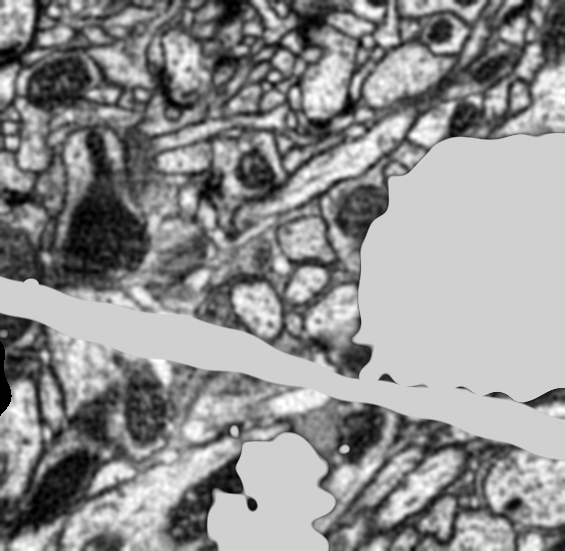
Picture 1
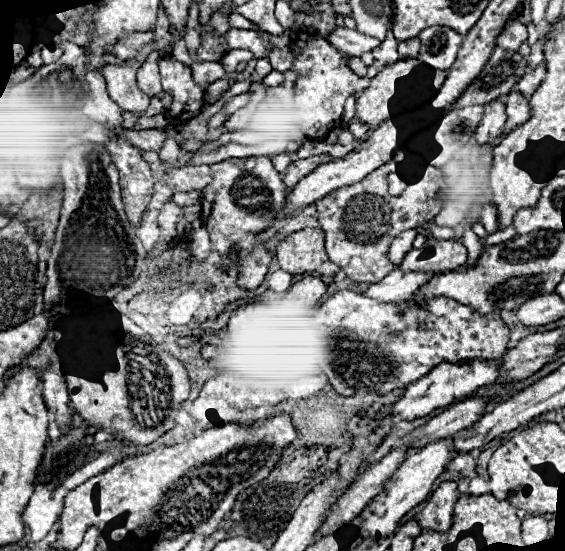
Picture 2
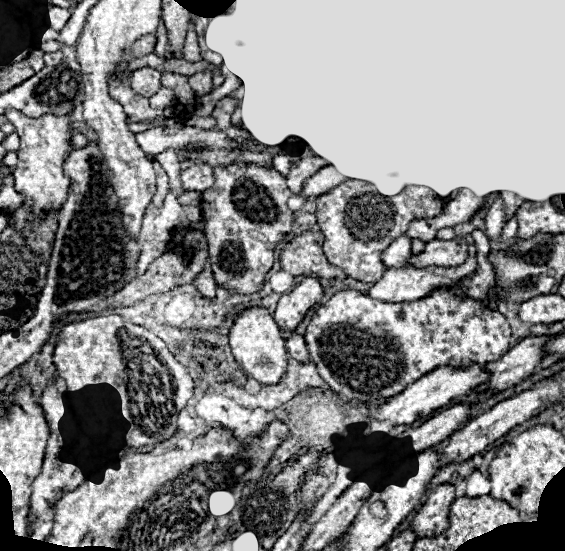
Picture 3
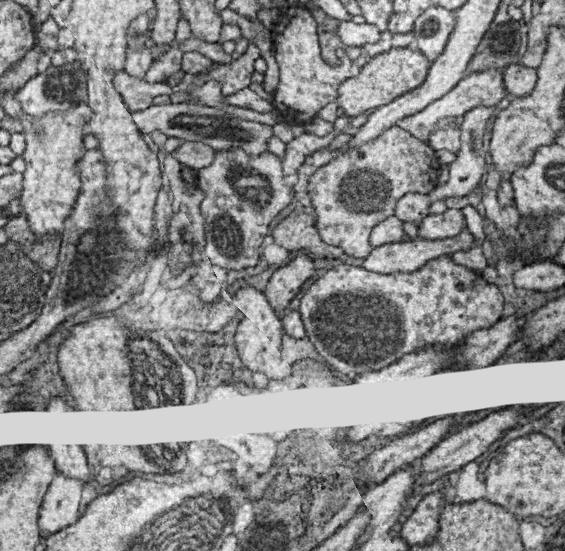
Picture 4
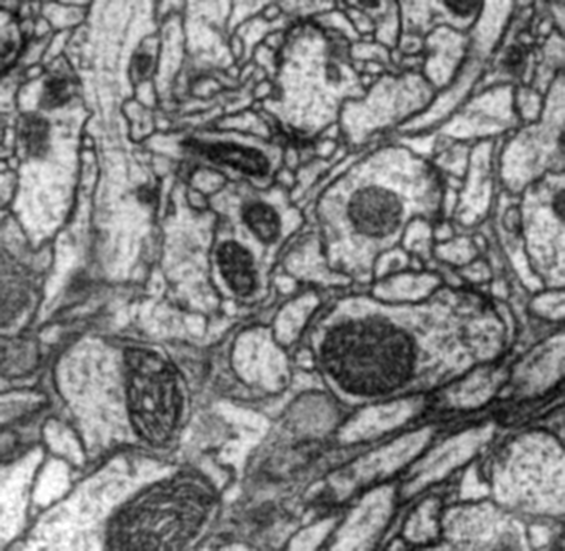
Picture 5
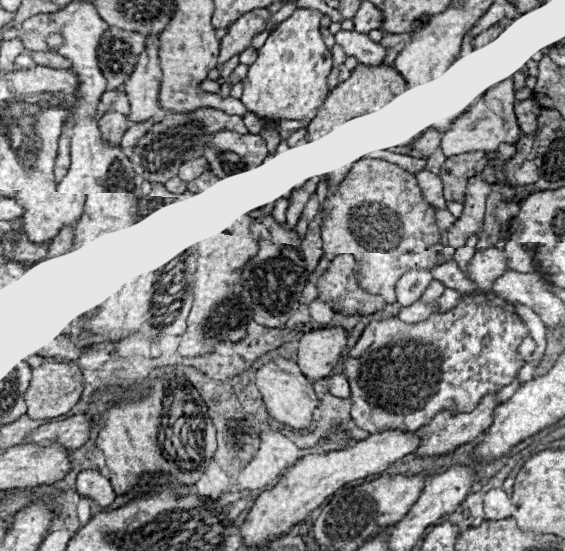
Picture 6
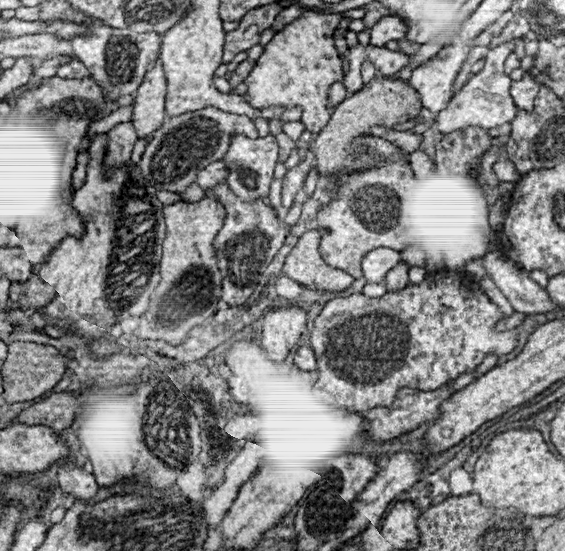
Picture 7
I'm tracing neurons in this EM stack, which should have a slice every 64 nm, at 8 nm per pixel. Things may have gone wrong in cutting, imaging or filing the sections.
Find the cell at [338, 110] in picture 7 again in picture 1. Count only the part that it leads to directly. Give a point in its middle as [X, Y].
[412, 70]

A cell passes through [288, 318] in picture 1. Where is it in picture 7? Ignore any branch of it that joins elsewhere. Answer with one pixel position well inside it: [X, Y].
[305, 358]

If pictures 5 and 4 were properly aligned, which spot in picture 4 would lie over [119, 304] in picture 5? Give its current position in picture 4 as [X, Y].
[125, 302]

